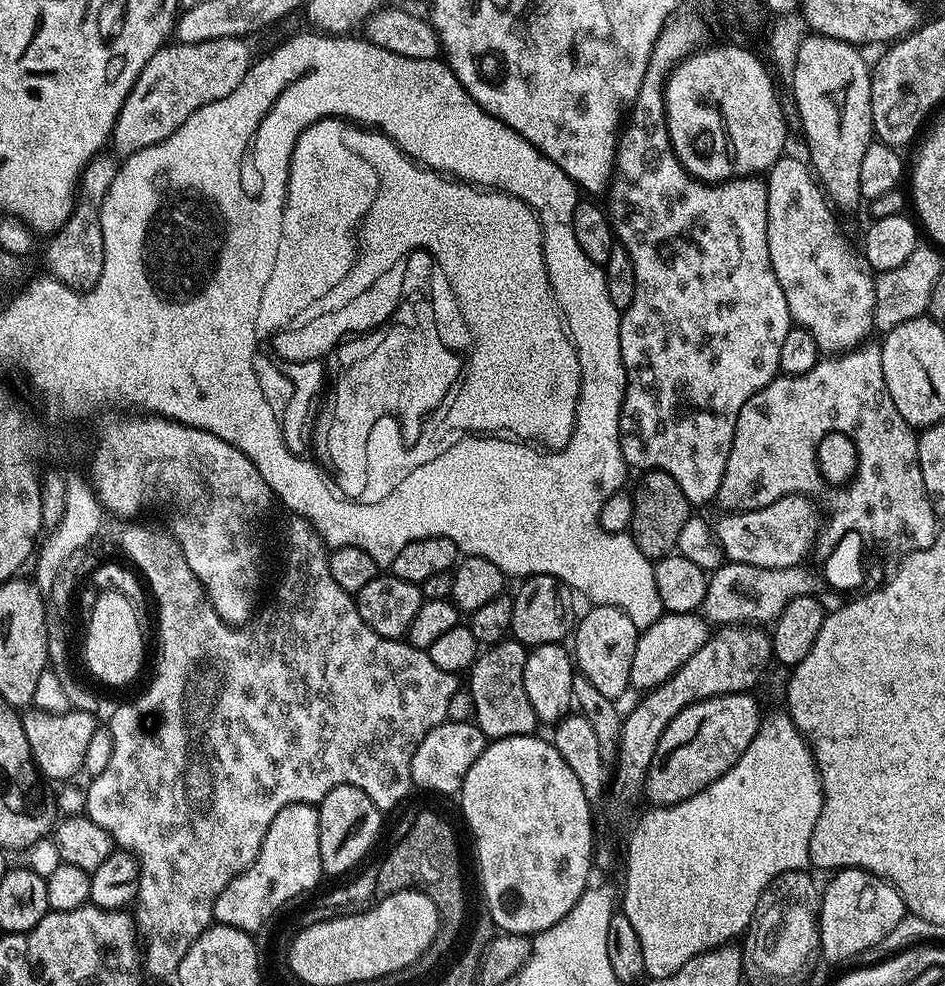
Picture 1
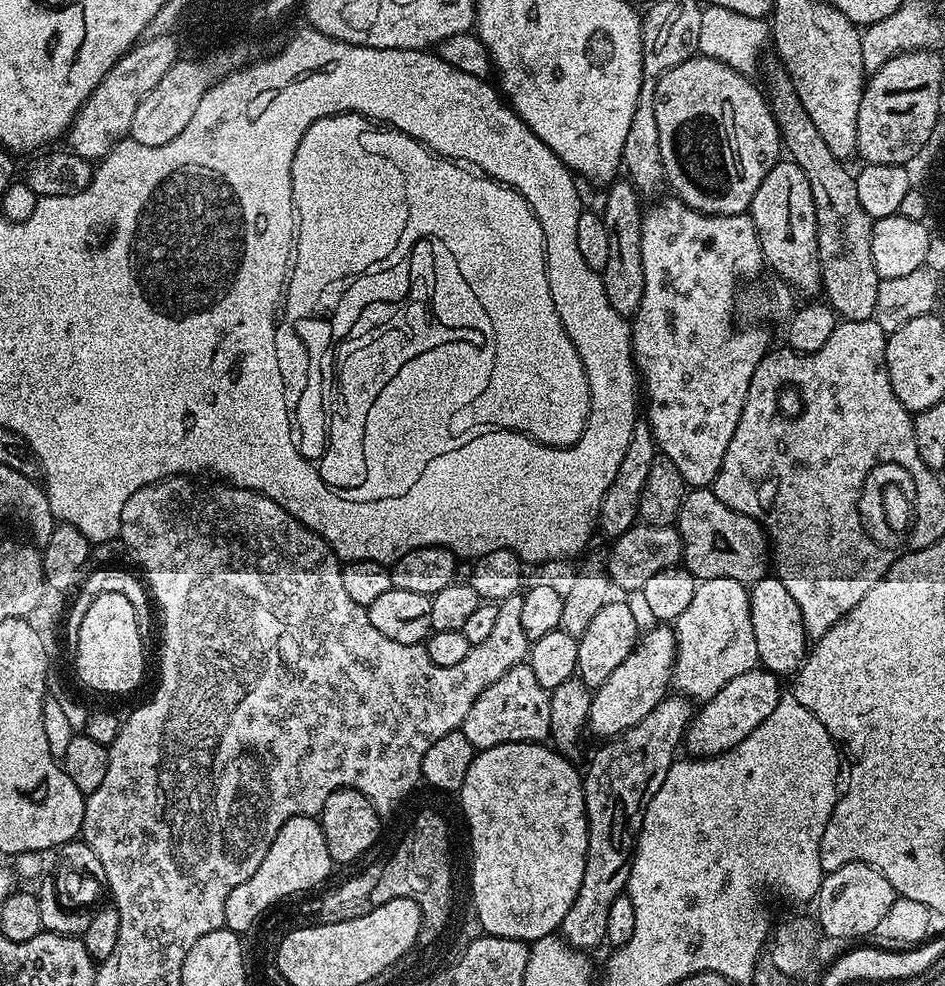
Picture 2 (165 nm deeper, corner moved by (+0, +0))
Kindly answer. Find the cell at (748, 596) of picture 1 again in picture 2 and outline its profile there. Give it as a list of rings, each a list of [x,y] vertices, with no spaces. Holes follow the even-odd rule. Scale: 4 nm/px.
[[[710,578],[709,580],[702,580],[696,585],[694,598],[690,598],[690,606],[686,606],[686,610],[682,610],[682,614],[678,614],[678,618],[674,622],[674,631],[676,633],[676,666],[672,674],[672,684],[675,691],[683,694],[689,701],[708,701],[710,698],[714,698],[714,694],[718,694],[718,690],[722,690],[722,686],[726,686],[726,682],[730,682],[730,678],[738,678],[738,674],[746,674],[751,668],[757,667],[758,642],[754,642],[754,626],[752,625],[752,615],[748,606],[748,593],[749,589],[746,585],[734,578]]]

